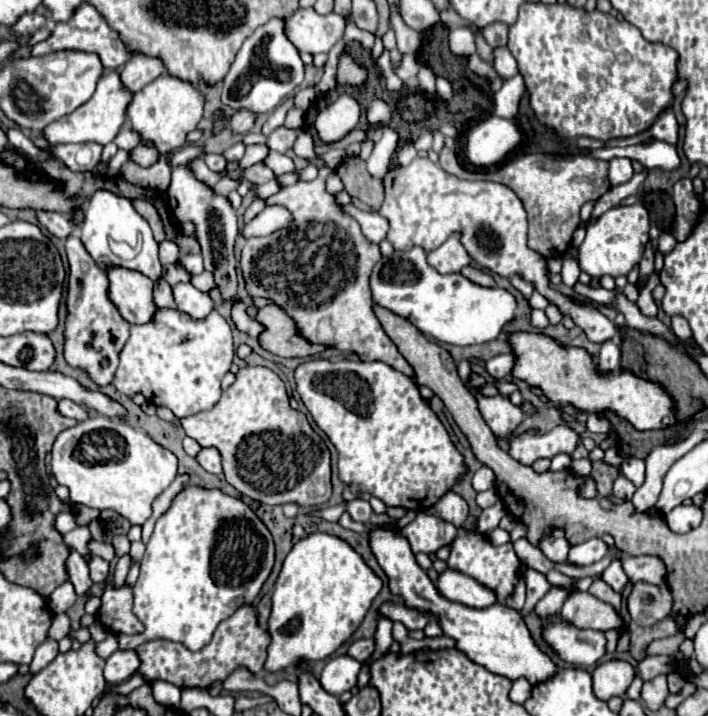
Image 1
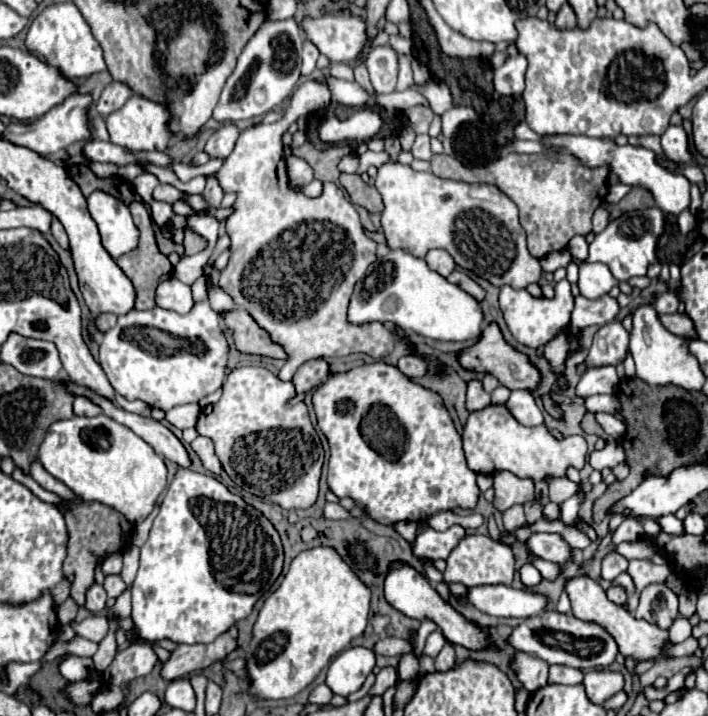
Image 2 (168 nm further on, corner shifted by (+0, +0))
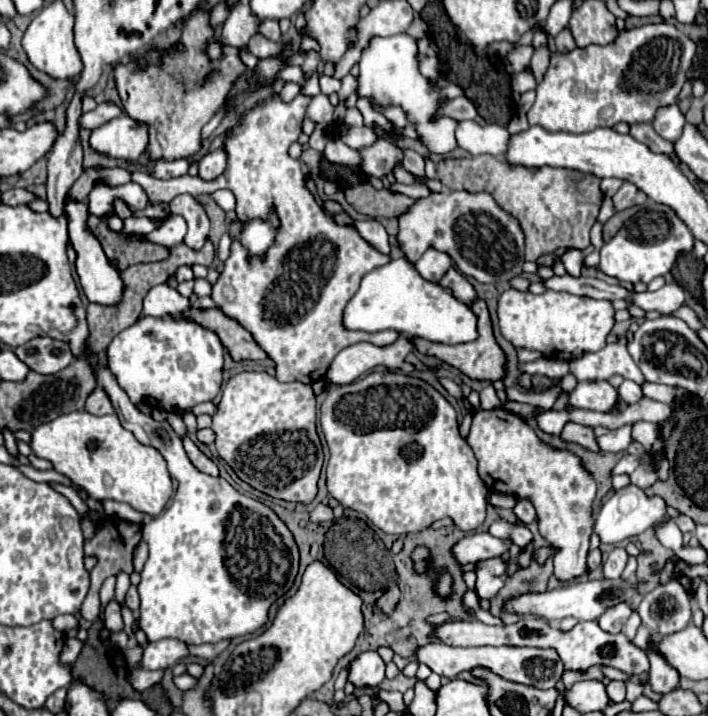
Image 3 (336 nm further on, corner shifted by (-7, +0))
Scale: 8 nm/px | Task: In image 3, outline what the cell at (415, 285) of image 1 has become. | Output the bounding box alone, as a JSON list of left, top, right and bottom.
[342,258,476,344]

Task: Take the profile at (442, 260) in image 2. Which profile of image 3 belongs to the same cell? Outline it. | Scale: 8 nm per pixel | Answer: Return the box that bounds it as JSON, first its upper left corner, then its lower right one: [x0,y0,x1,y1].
[414,248,452,282]

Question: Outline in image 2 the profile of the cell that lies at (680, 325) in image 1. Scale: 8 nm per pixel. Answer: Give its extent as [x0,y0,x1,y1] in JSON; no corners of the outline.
[655,292,679,314]

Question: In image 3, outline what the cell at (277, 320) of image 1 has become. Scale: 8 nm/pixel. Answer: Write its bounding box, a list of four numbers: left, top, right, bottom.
[178,308,268,362]

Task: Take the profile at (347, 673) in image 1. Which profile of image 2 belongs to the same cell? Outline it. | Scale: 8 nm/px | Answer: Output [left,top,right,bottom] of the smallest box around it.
[327,648,375,696]

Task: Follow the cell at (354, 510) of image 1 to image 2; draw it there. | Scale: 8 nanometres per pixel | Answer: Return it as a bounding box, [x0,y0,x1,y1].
[325,504,351,520]

